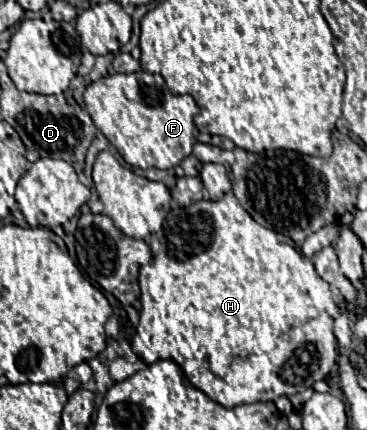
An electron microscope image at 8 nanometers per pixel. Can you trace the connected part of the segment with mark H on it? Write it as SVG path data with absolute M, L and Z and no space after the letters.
M232 192L216 202L200 200L190 204L188 208L174 208L168 214L162 230L150 236L150 250L152 250L152 262L140 270L142 310L140 310L140 324L131 342L133 351L146 366L158 360L174 360L184 370L186 378L192 382L194 388L202 390L208 398L216 400L218 404L226 408L234 408L234 406L250 404L250 402L276 400L278 396L290 396L290 394L302 392L310 388L316 380L324 380L328 372L334 368L338 352L336 352L336 338L332 334L332 322L334 322L334 316L336 316L334 310L338 310L338 304L332 300L330 286L320 276L316 276L314 264L302 256L302 252L294 246L294 242L288 236L282 236L254 222L252 216L240 206L240 202L236 200Z

